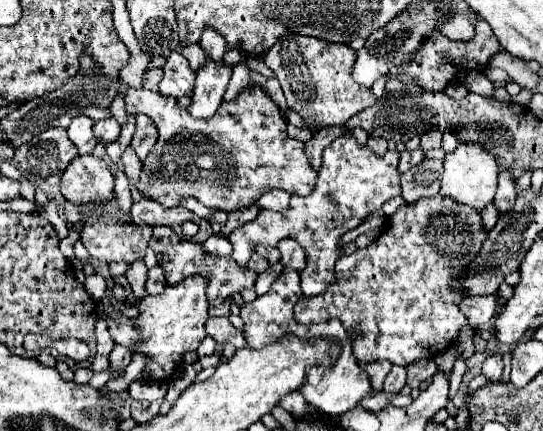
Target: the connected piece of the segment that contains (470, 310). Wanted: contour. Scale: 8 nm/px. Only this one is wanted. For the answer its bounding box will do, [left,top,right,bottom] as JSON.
[460,294,502,330]

